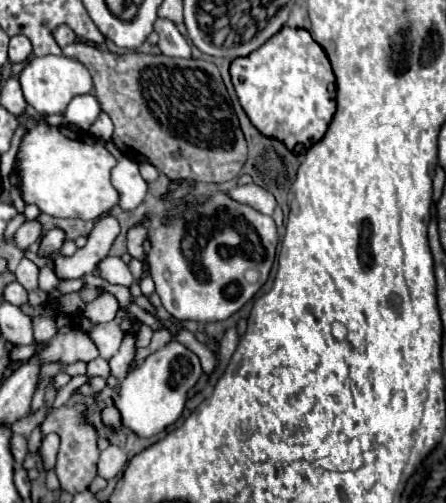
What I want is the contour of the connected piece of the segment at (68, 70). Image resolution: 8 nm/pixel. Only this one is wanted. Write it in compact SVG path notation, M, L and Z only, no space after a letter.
M35 56L19 76L25 102L31 104L39 114L61 114L77 94L87 94L93 88L89 70L67 56Z

